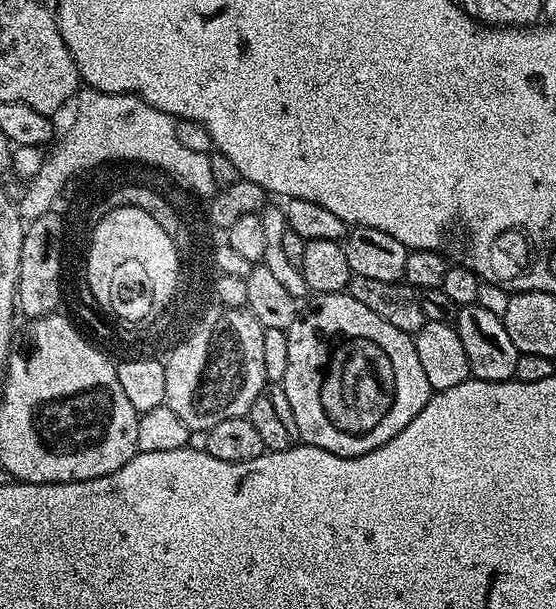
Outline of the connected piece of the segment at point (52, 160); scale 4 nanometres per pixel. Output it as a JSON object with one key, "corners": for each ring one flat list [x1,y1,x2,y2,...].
{"corners":[[93,89,79,90,72,100,73,107,74,116,70,119,66,136,57,140,58,148,43,158,42,168,29,180,30,199,36,206,52,202,64,190,66,175,87,164,107,159,107,156,133,156,162,164,167,170,175,172,174,178,181,178,195,188,193,196,210,197,215,194,210,155,192,153,192,149,185,147,176,137,174,116,148,105,138,95,117,95]]}

